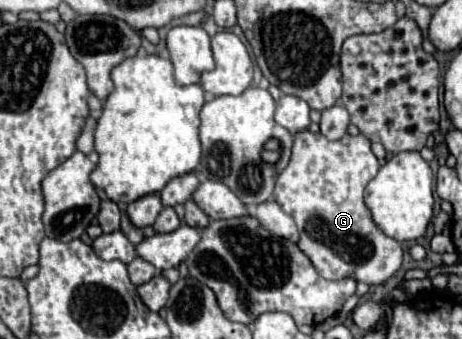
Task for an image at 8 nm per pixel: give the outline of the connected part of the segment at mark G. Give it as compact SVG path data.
M301 131L295 135L293 143L293 155L289 159L289 165L279 173L273 201L281 205L285 213L289 213L299 229L299 249L311 259L317 273L325 279L343 279L351 277L357 281L363 281L367 285L381 285L389 277L395 275L395 271L401 267L403 251L401 245L387 237L371 219L371 211L367 209L363 201L363 193L367 183L377 175L379 163L377 157L371 151L371 141L363 135L351 137L345 135L339 141L329 141L321 133Z

